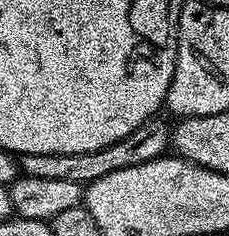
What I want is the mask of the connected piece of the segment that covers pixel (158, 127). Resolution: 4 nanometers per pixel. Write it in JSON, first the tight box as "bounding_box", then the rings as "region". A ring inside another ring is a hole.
{"bounding_box":[17,117,171,184],"region":[[[163,117],[146,119],[129,137],[121,137],[121,141],[113,141],[113,145],[105,145],[105,149],[97,149],[93,153],[41,153],[25,155],[18,160],[17,167],[22,174],[33,177],[49,177],[56,181],[77,181],[81,184],[97,181],[97,177],[105,177],[105,173],[117,173],[117,169],[129,169],[133,165],[141,165],[145,161],[166,156],[171,147],[171,127]]]}

